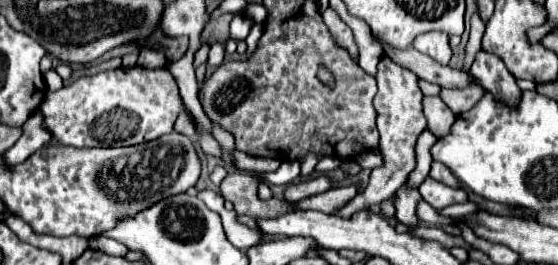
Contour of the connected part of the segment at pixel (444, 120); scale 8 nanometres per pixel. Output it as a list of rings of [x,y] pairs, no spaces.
[[[424,96],[424,116],[428,120],[428,128],[436,138],[442,138],[448,134],[450,126],[454,124],[456,116],[454,112],[440,100],[440,96]]]

